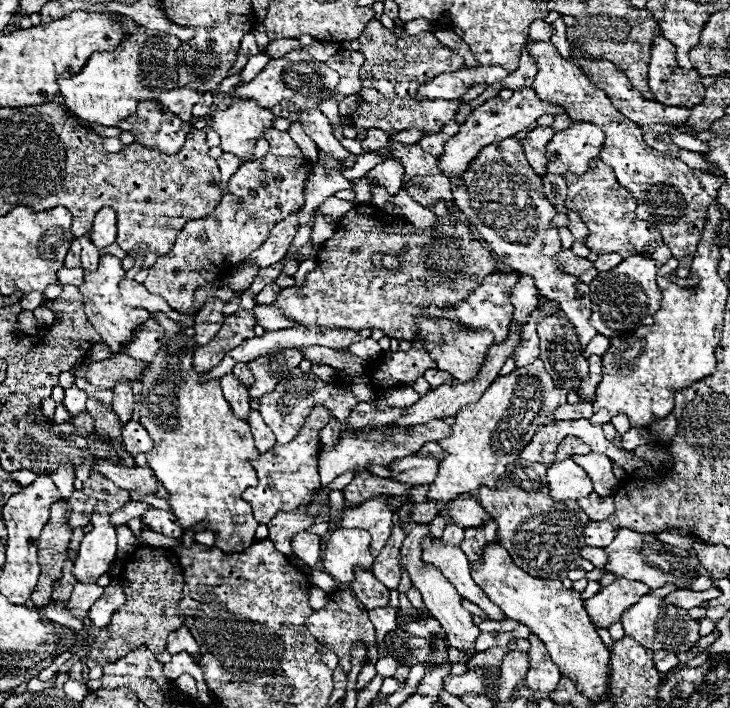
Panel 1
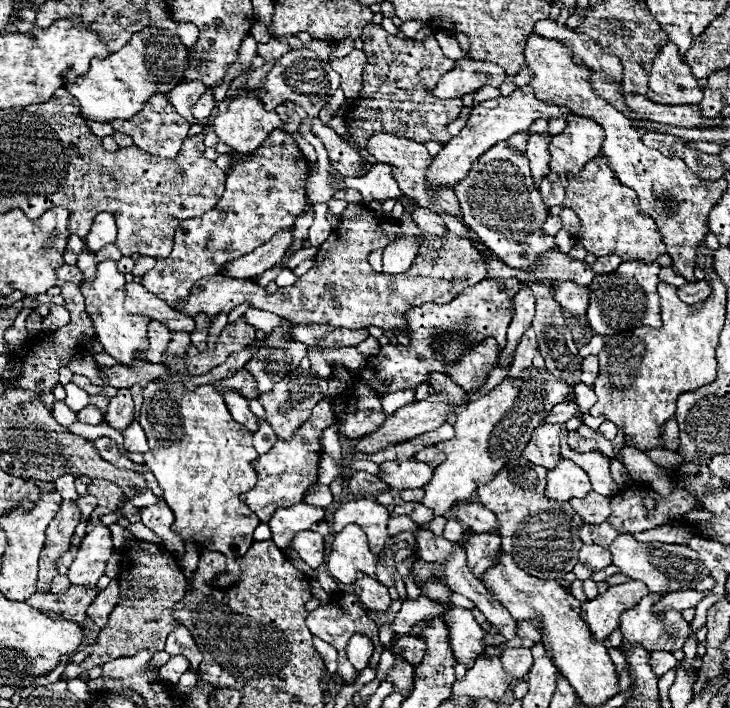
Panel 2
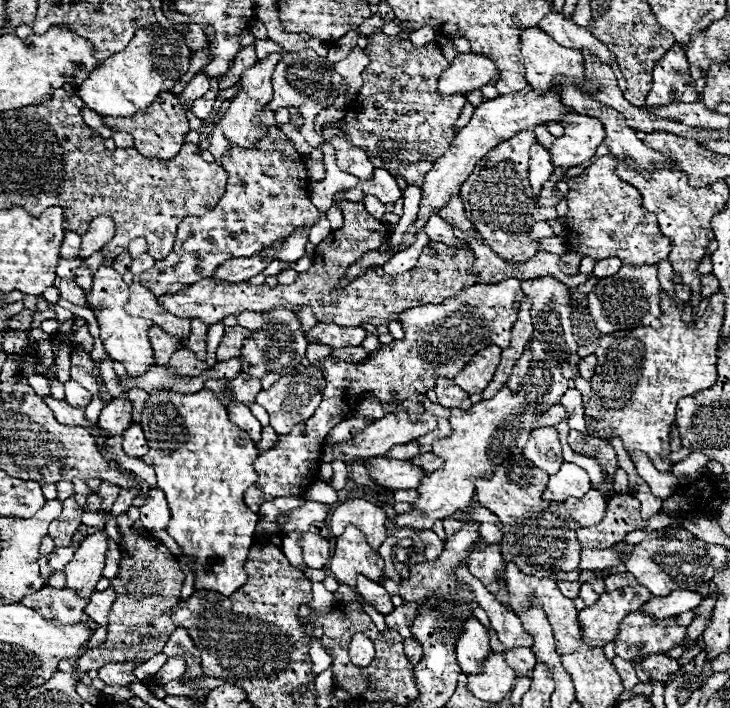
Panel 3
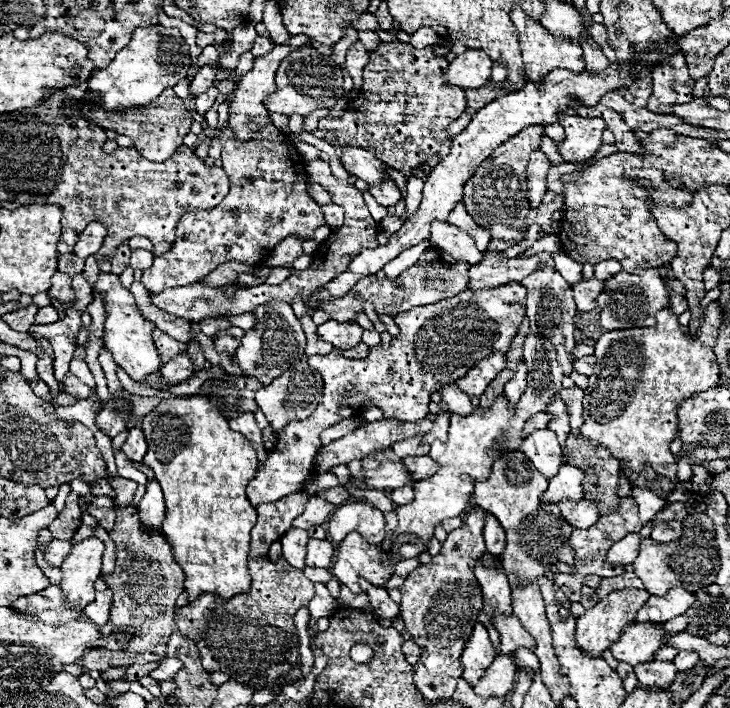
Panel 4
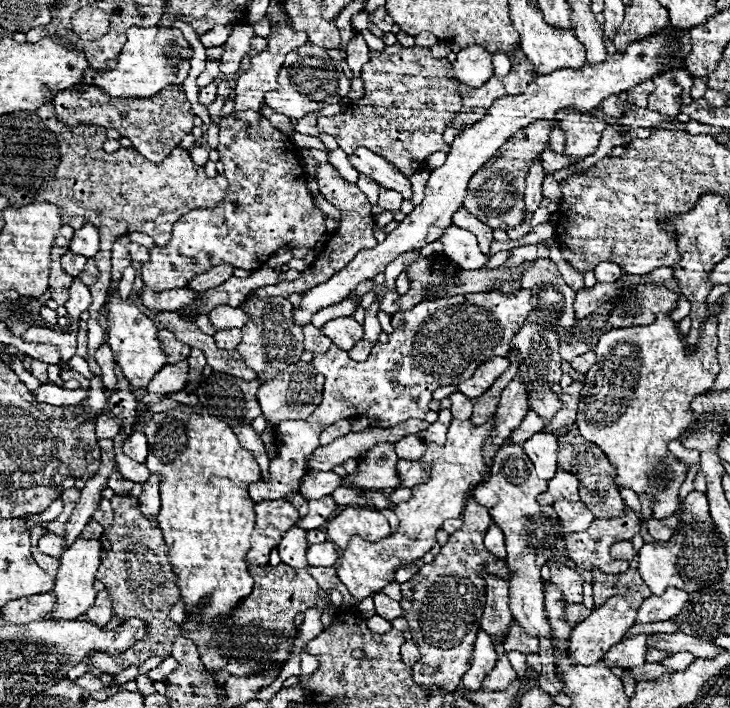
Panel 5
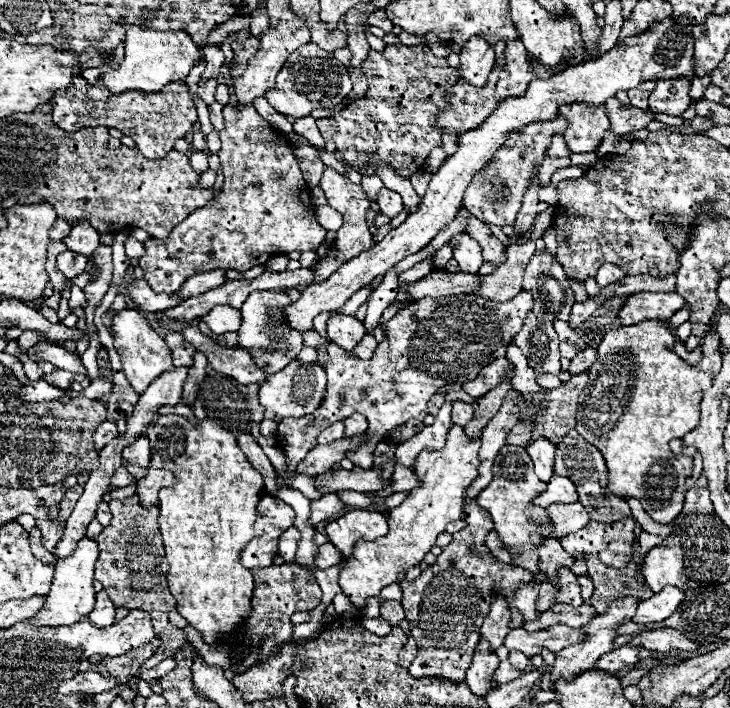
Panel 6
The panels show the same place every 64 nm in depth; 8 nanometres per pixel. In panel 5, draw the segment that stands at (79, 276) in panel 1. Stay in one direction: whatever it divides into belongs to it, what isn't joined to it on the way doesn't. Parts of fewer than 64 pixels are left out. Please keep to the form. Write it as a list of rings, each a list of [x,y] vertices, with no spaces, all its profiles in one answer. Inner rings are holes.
[[[66,252],[62,258],[60,258],[60,264],[62,264],[62,270],[70,276],[78,276],[82,270],[84,270],[84,264],[86,264],[86,258],[84,256],[76,256],[74,252]]]

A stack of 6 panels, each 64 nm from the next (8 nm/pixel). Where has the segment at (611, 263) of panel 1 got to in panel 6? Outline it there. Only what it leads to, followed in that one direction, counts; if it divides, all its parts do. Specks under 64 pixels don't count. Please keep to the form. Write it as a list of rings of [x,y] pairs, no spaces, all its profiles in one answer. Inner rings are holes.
[[[604,264],[596,274],[596,282],[600,284],[600,288],[606,288],[606,286],[616,284],[616,282],[622,282],[624,278],[626,278],[626,274],[620,268],[616,268],[614,264]]]

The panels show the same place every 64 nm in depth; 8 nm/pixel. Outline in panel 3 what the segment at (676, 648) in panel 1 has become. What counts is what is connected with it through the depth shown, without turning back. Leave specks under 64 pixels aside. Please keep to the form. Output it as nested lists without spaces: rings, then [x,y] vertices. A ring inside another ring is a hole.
[[[638,610],[628,614],[620,624],[616,638],[616,656],[634,662],[656,652],[662,654],[674,646],[680,646],[684,636],[686,628],[676,626],[676,618],[652,620]]]

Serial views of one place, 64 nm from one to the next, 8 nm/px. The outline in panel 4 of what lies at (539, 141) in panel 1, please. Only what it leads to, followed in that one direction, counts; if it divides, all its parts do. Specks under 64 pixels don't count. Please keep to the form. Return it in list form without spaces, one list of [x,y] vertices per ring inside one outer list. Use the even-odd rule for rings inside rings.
[[[536,150],[530,156],[530,164],[526,170],[528,180],[528,202],[532,208],[536,208],[542,202],[542,196],[546,192],[546,174],[550,170],[550,162],[546,160],[544,152]]]

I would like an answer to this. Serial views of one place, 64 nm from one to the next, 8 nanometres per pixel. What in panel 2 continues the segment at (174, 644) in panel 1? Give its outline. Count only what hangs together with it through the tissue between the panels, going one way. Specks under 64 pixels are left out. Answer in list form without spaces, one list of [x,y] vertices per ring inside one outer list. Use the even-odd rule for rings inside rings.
[[[178,626],[178,628],[168,636],[164,650],[166,650],[170,656],[174,656],[174,654],[186,656],[188,662],[190,662],[190,672],[198,674],[198,666],[200,666],[200,662],[202,662],[202,654],[200,654],[200,650],[198,650],[198,646],[196,646],[196,642],[194,642],[194,638],[192,638],[192,634],[188,632],[186,626]]]

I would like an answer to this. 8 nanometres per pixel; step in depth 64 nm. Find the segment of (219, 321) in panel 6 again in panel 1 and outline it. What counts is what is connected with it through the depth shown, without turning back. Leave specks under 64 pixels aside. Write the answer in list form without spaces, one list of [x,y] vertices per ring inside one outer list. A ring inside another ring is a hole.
[[[256,306],[254,308],[254,318],[260,326],[264,326],[264,330],[274,332],[274,330],[284,330],[284,328],[292,328],[296,325],[293,320],[288,320],[286,316],[282,316],[278,310],[268,308],[268,306]]]

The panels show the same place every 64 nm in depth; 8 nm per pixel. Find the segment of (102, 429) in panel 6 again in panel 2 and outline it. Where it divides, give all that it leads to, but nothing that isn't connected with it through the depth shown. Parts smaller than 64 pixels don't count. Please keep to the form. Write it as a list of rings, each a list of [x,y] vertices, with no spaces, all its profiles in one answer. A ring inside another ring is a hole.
[[[120,388],[114,398],[110,398],[108,410],[104,414],[104,424],[122,432],[134,418],[134,402],[128,388]]]

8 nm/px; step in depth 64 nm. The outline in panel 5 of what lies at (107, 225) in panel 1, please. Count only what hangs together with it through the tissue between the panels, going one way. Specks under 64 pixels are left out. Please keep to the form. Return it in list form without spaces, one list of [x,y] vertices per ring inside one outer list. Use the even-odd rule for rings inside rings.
[[[84,224],[80,230],[76,230],[72,240],[68,242],[68,250],[86,258],[92,258],[98,252],[98,246],[100,246],[100,236],[92,224]]]

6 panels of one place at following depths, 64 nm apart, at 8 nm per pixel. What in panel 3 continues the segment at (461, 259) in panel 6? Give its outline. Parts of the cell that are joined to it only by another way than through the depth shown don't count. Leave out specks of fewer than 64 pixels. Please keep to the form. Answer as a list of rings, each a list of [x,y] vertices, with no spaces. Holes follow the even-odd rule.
[[[430,216],[430,220],[424,226],[424,232],[434,242],[442,242],[442,244],[448,244],[452,248],[468,248],[470,250],[470,242],[466,242],[462,238],[456,238],[452,226],[444,218],[440,218],[440,216]]]

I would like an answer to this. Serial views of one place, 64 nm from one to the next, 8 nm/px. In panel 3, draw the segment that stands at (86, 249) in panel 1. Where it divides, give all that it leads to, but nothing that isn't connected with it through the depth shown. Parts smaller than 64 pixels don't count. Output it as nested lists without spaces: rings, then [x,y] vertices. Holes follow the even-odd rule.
[[[82,264],[80,270],[76,272],[76,284],[78,284],[84,292],[88,292],[88,288],[92,286],[92,276],[90,276],[90,270],[86,268],[86,264]]]

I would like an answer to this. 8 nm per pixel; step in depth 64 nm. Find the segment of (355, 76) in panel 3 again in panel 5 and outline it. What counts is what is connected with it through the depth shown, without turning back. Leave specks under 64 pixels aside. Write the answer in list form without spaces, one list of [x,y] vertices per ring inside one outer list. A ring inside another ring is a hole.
[[[356,32],[354,38],[348,42],[346,52],[348,52],[346,62],[348,62],[350,70],[354,72],[354,76],[360,76],[362,64],[366,64],[366,62],[370,60],[370,56],[368,56],[368,46],[366,46],[366,42],[364,42],[364,38],[362,38],[360,32]]]

